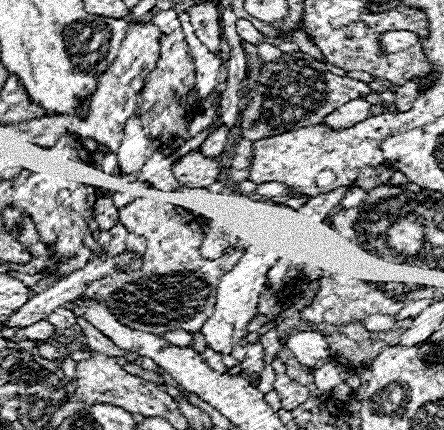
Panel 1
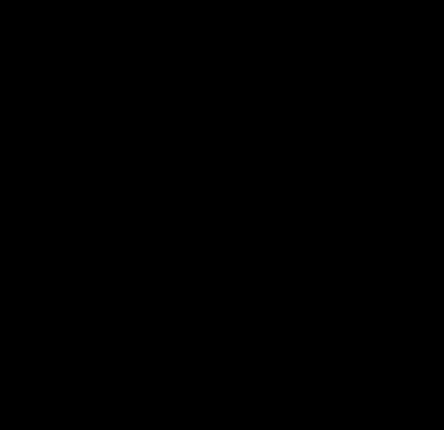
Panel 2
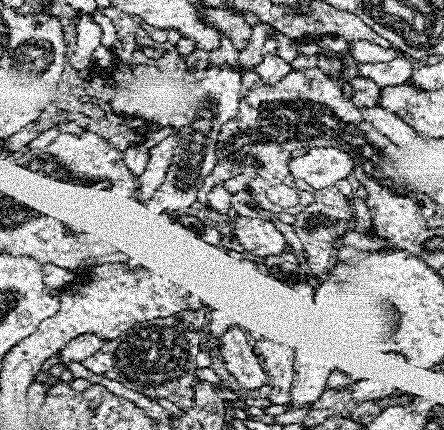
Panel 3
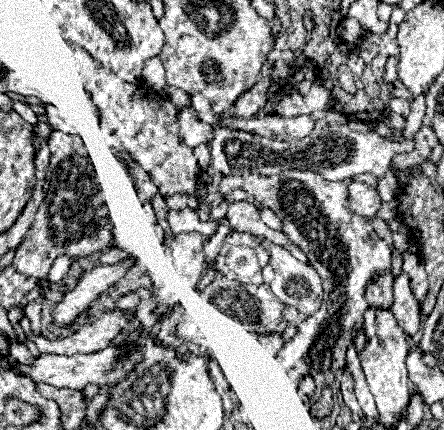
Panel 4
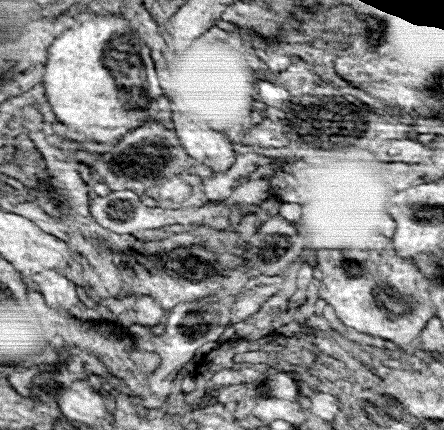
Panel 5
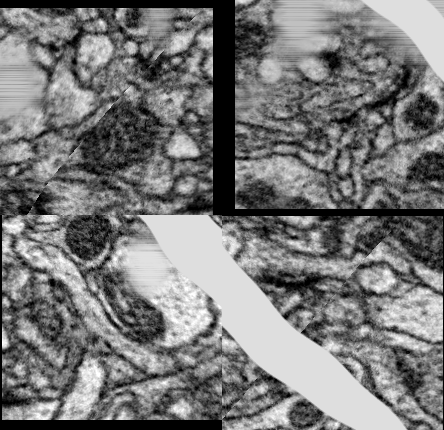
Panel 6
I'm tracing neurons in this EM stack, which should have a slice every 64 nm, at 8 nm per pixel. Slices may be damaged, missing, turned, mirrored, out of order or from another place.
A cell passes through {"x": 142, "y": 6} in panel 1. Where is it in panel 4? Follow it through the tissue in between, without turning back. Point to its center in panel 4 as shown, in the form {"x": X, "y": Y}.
{"x": 18, "y": 351}

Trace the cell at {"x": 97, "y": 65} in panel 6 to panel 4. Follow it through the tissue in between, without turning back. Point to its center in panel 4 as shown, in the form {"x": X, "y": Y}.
{"x": 341, "y": 155}

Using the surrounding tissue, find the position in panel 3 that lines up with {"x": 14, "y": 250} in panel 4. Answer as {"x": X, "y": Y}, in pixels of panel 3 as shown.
{"x": 174, "y": 413}

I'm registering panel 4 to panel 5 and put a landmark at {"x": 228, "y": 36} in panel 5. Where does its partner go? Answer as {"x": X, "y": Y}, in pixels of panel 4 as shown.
{"x": 35, "y": 335}

